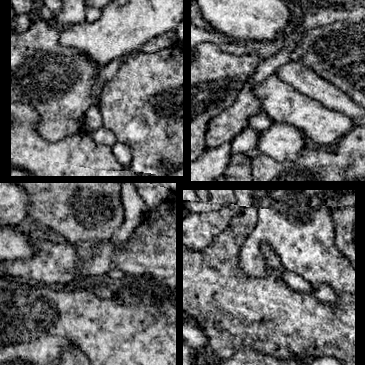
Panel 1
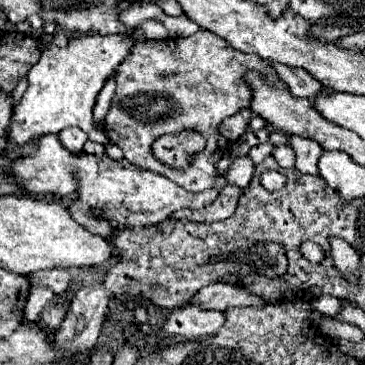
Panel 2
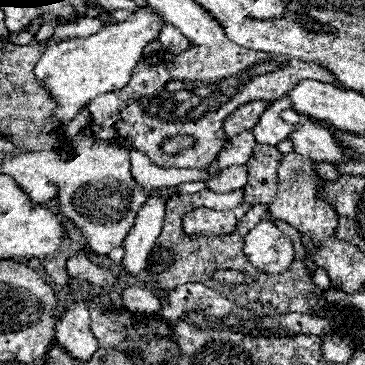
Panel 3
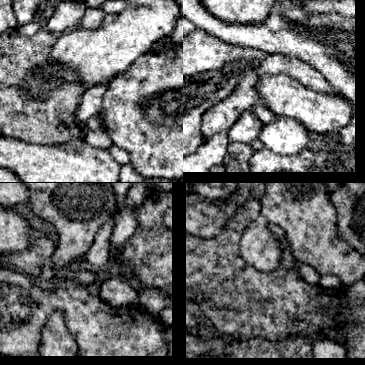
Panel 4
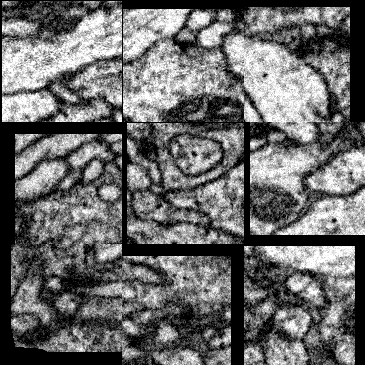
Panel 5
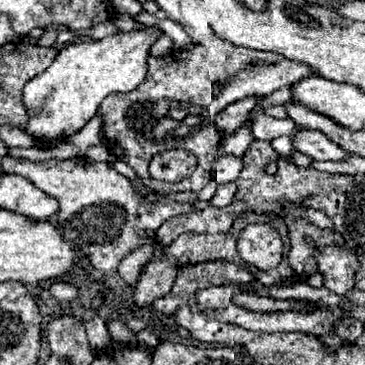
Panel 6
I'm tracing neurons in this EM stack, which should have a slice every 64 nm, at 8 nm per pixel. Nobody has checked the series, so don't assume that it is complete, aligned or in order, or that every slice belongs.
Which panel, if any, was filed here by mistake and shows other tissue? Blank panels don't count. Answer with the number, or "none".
none

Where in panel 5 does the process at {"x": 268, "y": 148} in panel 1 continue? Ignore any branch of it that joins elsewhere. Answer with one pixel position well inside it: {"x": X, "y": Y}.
{"x": 40, "y": 183}

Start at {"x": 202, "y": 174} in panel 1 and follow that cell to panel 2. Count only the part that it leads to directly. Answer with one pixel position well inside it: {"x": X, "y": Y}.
{"x": 257, "y": 154}

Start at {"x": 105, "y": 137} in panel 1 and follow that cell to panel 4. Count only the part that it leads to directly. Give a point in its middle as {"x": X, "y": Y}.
{"x": 96, "y": 138}

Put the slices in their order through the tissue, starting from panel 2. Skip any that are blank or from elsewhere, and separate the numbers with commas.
2, 5, 6, 3, 4, 1

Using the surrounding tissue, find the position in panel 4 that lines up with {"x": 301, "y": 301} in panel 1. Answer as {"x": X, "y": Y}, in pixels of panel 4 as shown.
{"x": 304, "y": 286}

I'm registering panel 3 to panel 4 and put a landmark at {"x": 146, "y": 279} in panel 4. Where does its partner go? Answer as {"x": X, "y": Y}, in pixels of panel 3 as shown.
{"x": 166, "y": 280}

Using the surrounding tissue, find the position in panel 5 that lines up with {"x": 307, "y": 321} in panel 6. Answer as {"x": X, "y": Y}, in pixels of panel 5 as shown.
{"x": 66, "y": 319}

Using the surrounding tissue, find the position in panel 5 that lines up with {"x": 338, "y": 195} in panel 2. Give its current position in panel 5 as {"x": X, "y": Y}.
{"x": 40, "y": 207}

